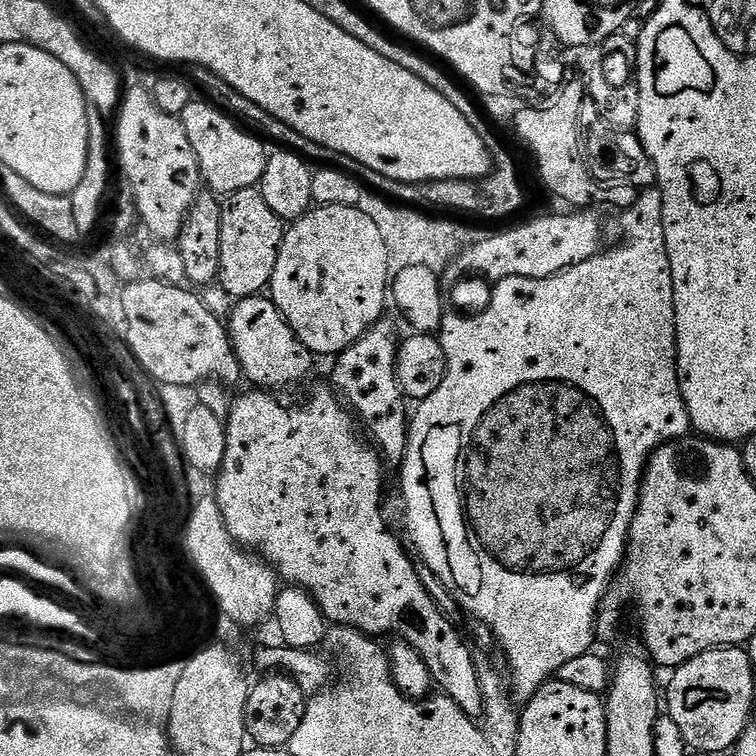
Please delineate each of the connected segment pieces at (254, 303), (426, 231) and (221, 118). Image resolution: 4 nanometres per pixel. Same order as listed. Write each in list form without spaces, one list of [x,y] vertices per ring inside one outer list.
[[[264,294],[248,296],[245,300],[235,301],[231,306],[233,307],[232,313],[226,316],[228,337],[240,363],[243,379],[252,383],[249,385],[260,390],[277,390],[276,388],[284,388],[287,384],[296,384],[311,374],[314,353],[294,334],[294,330],[286,322],[286,318],[272,299]]]
[[[362,190],[356,206],[362,210],[362,214],[373,218],[377,223],[382,240],[386,243],[387,266],[393,273],[398,273],[408,266],[426,266],[436,273],[445,273],[456,256],[472,240],[469,230],[454,222],[430,218],[418,213],[421,211],[413,207],[392,203],[375,192]]]
[[[193,98],[178,119],[186,130],[186,138],[190,138],[190,146],[194,146],[200,179],[213,193],[227,194],[259,185],[270,152],[269,149],[264,149],[264,144],[258,137],[248,133],[251,131],[245,130],[233,117],[203,98]]]

